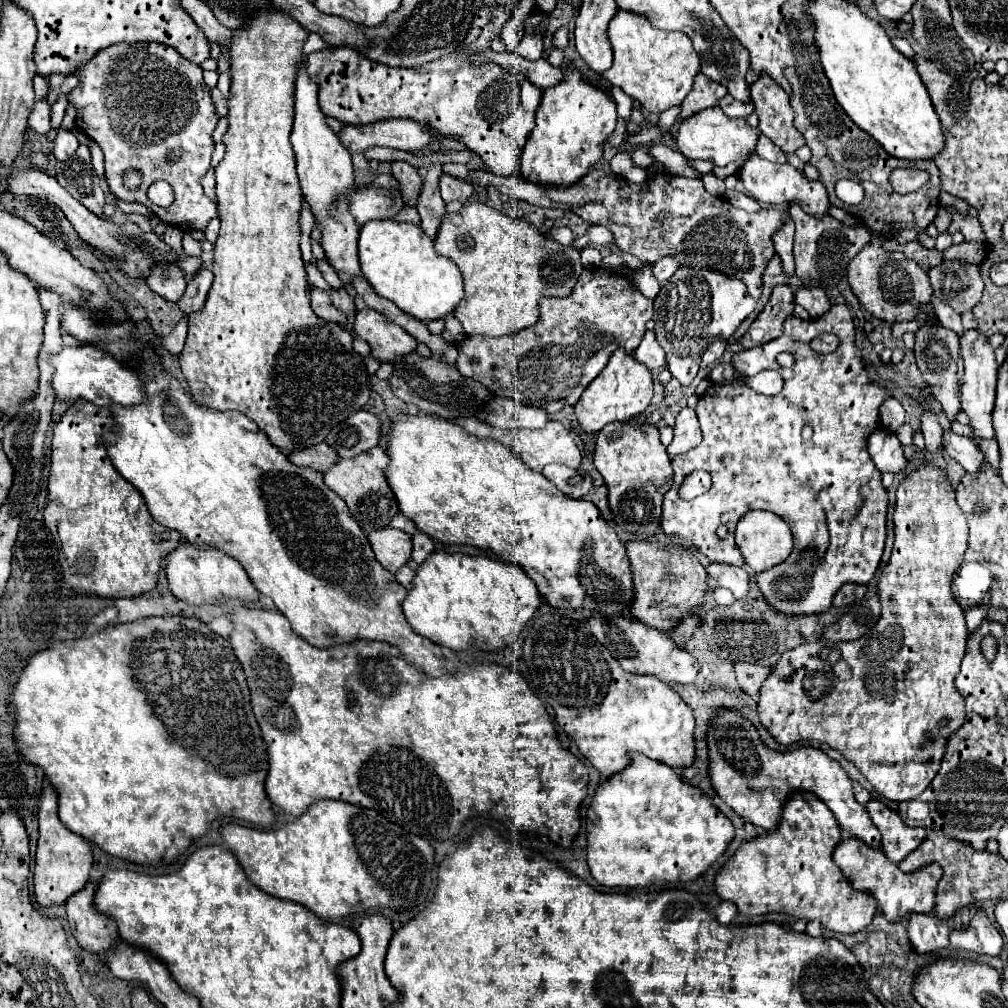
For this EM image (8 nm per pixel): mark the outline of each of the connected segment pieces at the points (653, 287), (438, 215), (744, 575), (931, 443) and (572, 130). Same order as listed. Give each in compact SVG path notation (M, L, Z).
M646 266L640 272L636 272L634 274L634 284L650 300L654 300L656 294L660 292L660 282L656 282L656 278L652 276L652 266Z
M428 164L418 168L420 176L422 176L422 192L416 203L416 210L420 214L420 224L424 228L424 232L428 234L432 240L435 240L438 234L438 226L444 218L444 200L440 198L438 192L438 178L442 174L442 164Z
M710 562L706 566L706 574L708 574L708 588L724 586L734 594L734 598L744 598L748 594L750 576L744 568L734 568L734 566Z
M924 410L920 430L922 430L922 434L924 434L926 448L928 448L930 452L938 452L938 450L940 450L940 442L942 442L942 432L944 432L944 430L942 430L938 418L936 418L932 412Z
M574 64L562 70L562 82L542 92L536 110L536 126L521 152L521 174L536 184L570 186L580 180L588 168L602 158L604 142L616 128L616 102L604 90L588 82Z

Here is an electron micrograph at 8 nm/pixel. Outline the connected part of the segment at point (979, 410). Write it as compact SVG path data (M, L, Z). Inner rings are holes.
M964 330L964 336L960 338L960 354L966 364L966 370L962 376L962 386L960 386L962 410L970 418L970 428L974 430L974 436L990 440L990 438L994 438L992 410L994 410L994 400L996 400L996 374L998 374L994 348L990 346L990 342L984 334L978 334L978 330Z

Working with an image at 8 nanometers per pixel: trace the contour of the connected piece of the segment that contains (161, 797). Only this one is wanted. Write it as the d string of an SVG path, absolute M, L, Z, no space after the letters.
M178 616L144 618L144 620L134 620L130 624L108 626L94 636L72 640L72 644L58 642L52 648L38 652L30 658L18 684L14 686L12 708L18 718L14 736L18 742L20 754L28 762L42 766L50 784L58 790L58 798L60 798L58 812L64 826L72 830L74 834L98 844L104 852L112 856L130 860L134 864L170 866L190 846L182 842L192 842L208 832L210 824L218 818L218 810L220 810L220 818L238 818L238 820L246 820L258 826L274 824L272 802L268 800L266 790L264 790L264 782L268 776L268 754L266 754L264 740L260 748L260 726L252 714L250 690L246 684L244 670L238 658L234 656L230 642L214 634L200 620L188 620L188 618L178 618Z

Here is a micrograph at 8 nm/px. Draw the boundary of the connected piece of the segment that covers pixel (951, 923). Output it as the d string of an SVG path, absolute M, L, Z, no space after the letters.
M962 908L954 918L942 920L934 914L912 914L908 918L908 936L916 954L934 954L948 948L948 934L952 930L966 928L972 914L970 908Z

